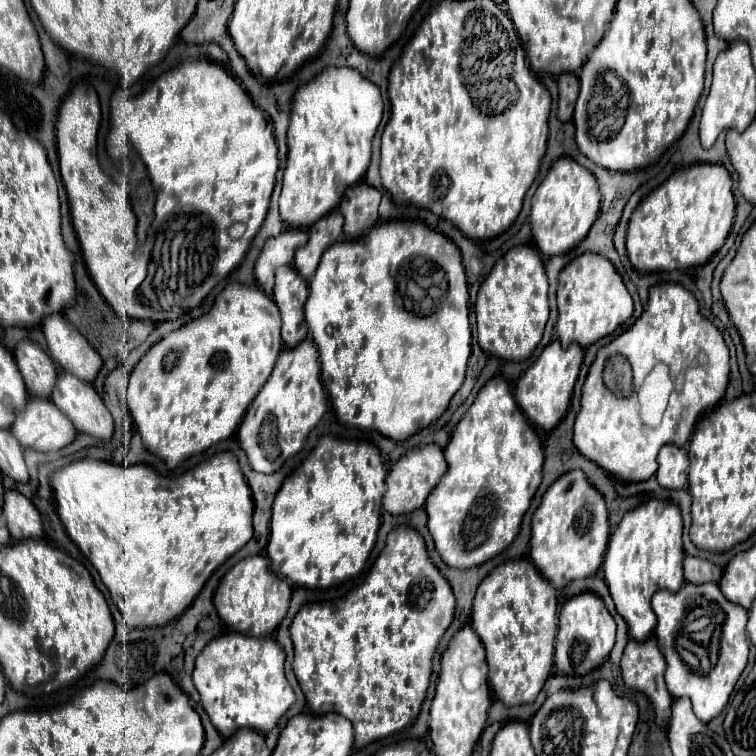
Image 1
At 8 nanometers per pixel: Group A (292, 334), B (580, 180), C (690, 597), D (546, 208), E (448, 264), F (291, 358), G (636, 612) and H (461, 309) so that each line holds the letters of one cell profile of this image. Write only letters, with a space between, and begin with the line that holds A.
A
B D
C
E H
F
G

